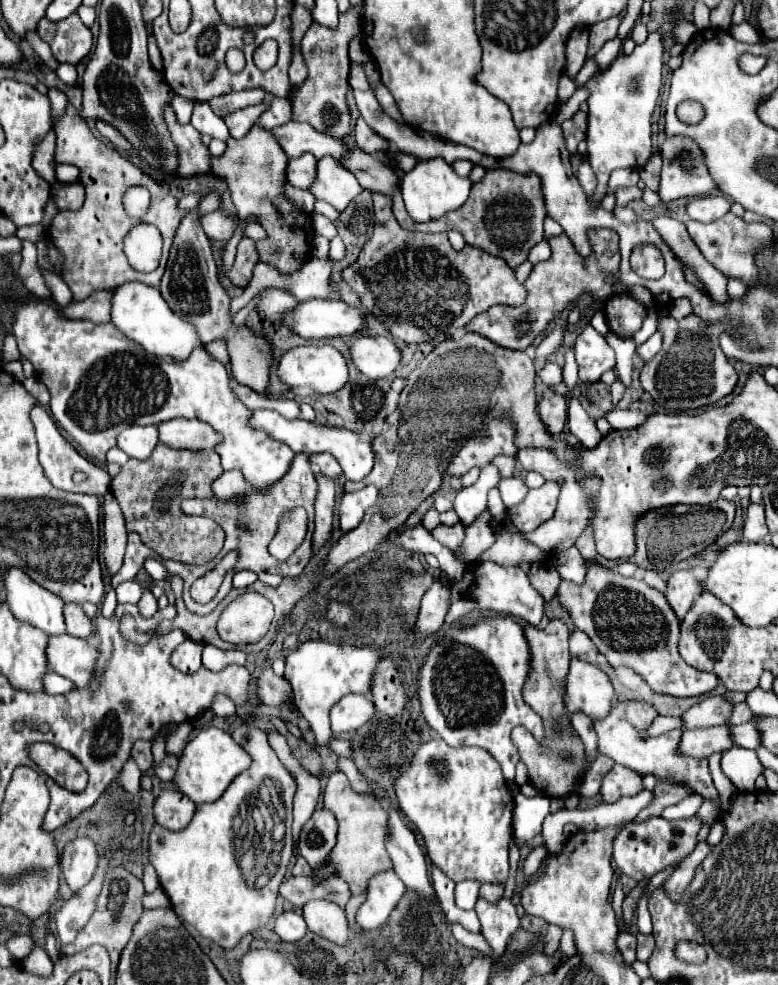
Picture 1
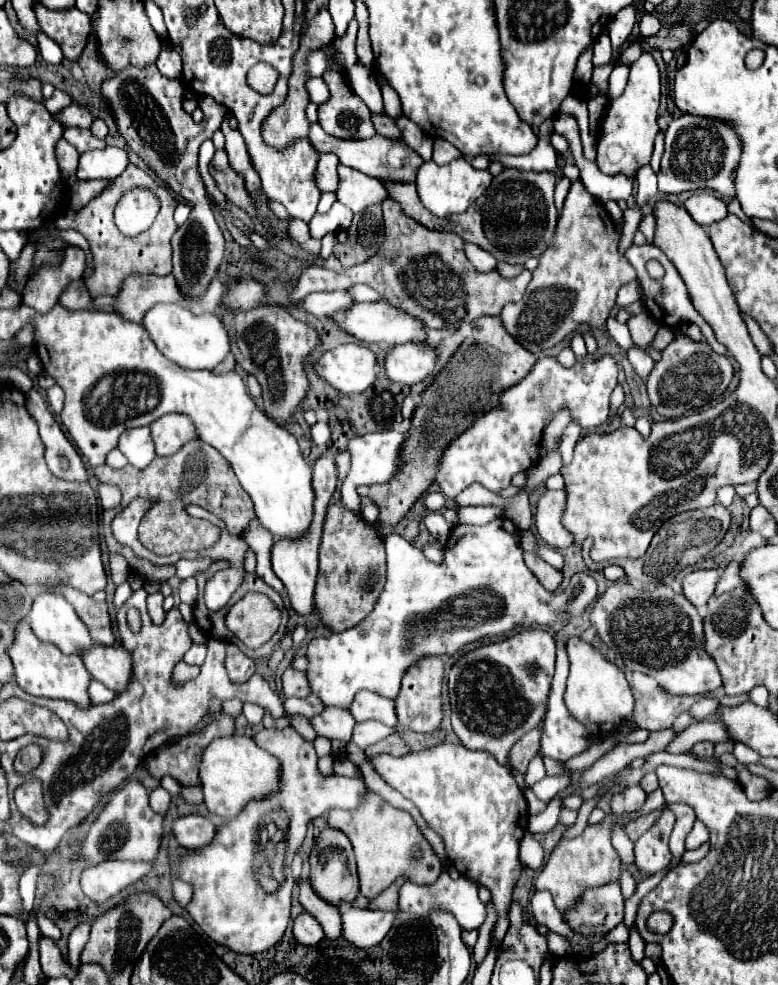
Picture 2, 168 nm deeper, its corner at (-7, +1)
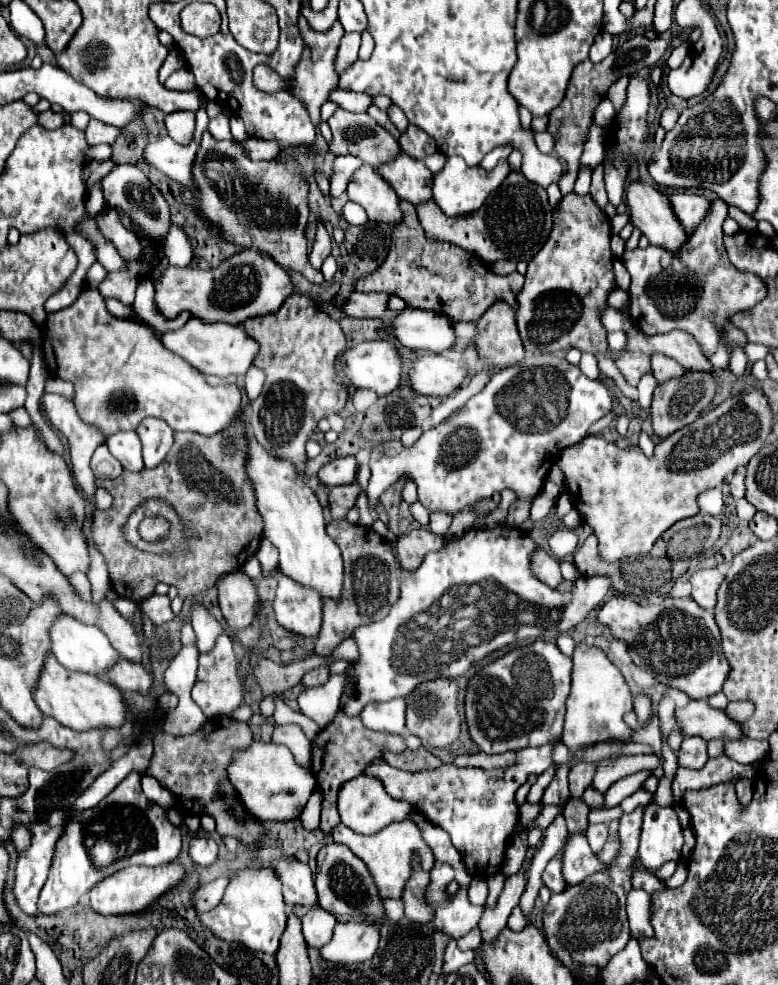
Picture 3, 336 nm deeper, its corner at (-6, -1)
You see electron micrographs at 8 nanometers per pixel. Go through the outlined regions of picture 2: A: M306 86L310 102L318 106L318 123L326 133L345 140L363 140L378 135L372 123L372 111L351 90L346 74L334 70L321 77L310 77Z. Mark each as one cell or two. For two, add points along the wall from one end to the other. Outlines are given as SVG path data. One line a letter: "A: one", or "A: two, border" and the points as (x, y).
A: two, border (322, 76), (329, 90), (329, 96), (326, 101), (317, 105)

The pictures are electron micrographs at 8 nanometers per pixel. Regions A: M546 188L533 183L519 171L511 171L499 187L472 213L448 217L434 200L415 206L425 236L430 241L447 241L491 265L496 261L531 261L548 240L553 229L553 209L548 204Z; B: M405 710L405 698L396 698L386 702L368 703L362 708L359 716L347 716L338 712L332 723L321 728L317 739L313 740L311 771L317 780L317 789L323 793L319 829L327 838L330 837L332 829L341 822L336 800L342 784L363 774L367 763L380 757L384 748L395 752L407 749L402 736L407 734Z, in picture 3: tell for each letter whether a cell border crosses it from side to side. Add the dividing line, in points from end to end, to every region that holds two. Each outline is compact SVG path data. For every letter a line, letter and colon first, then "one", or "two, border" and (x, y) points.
A: one
B: two, border (359, 716), (361, 722), (374, 731), (401, 735)

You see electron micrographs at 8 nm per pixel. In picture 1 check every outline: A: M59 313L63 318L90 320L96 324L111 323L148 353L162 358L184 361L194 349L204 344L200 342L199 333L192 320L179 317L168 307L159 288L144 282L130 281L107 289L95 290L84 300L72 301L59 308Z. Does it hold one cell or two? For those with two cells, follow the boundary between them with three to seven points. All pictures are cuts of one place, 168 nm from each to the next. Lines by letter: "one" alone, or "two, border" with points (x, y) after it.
A: two, border (108, 288), (110, 294), (108, 309), (111, 322)

